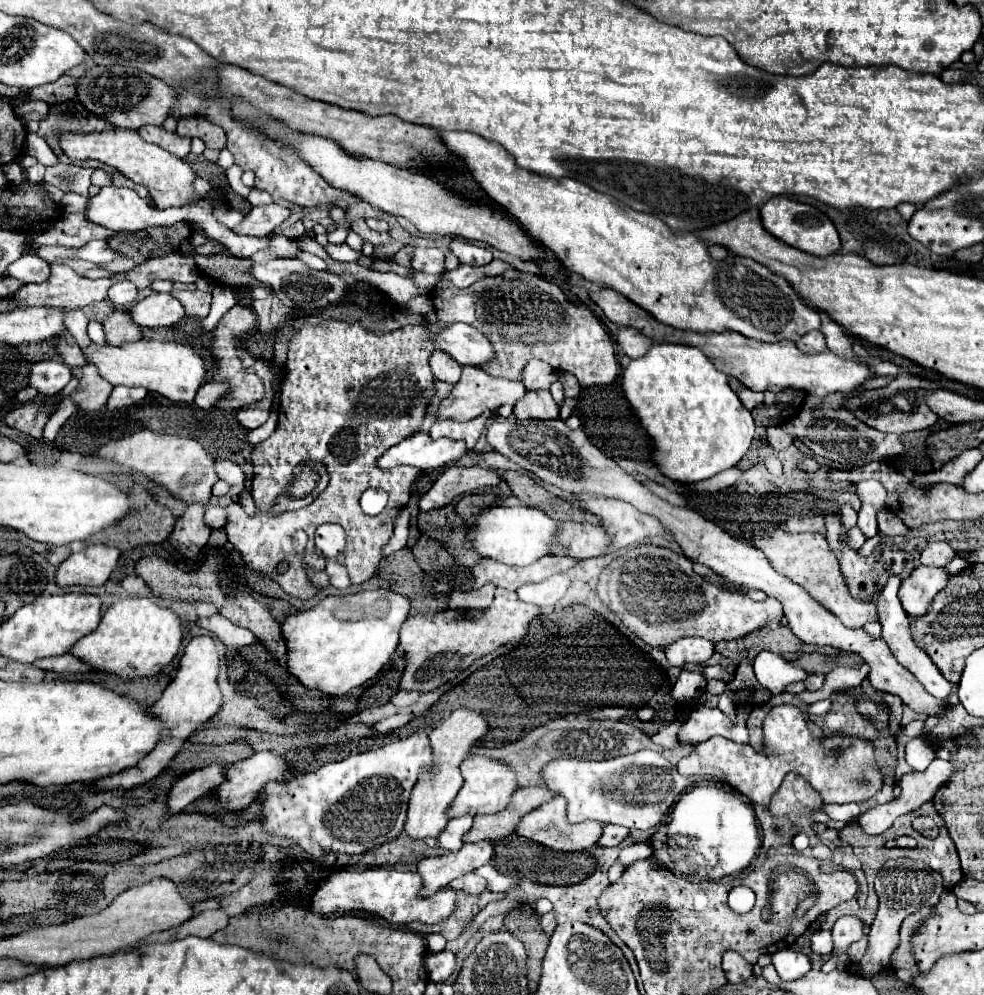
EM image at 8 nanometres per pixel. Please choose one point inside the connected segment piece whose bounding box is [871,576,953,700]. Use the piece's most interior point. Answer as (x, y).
(893, 619)

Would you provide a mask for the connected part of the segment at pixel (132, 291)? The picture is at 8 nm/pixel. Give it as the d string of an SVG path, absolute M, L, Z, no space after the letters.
M119 282L109 288L109 300L121 308L129 306L135 300L135 296L137 296L137 288L131 282Z

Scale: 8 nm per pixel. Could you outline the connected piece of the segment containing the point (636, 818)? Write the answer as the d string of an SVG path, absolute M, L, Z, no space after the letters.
M639 750L609 760L559 758L543 766L541 778L547 790L567 800L567 820L571 824L599 820L601 824L617 824L631 830L657 826L677 796L691 786L691 778L681 776L675 766L653 750Z

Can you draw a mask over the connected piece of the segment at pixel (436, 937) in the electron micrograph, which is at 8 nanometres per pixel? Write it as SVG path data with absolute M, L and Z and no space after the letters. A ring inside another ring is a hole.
M427 934L425 942L427 942L429 952L443 952L445 944L447 944L447 940L441 934Z

